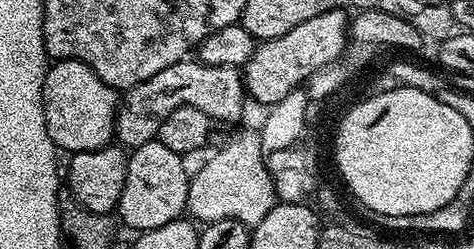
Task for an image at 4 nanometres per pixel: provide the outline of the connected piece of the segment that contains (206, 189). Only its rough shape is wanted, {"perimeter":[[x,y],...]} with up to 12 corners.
{"perimeter":[[236,134],[193,170],[198,223],[258,225],[276,204],[262,138]]}

